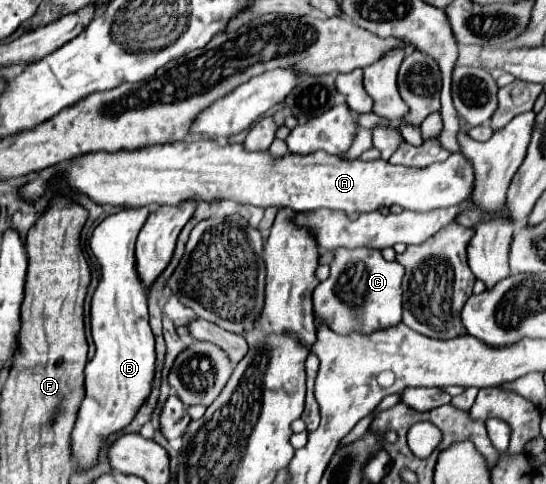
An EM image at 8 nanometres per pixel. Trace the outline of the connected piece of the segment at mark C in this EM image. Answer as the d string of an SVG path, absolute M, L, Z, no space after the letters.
M359 246L359 248L337 248L333 250L331 274L313 290L315 306L315 324L321 324L321 318L341 334L353 330L375 332L401 322L401 280L403 268L397 262L387 262L381 256L381 250Z

